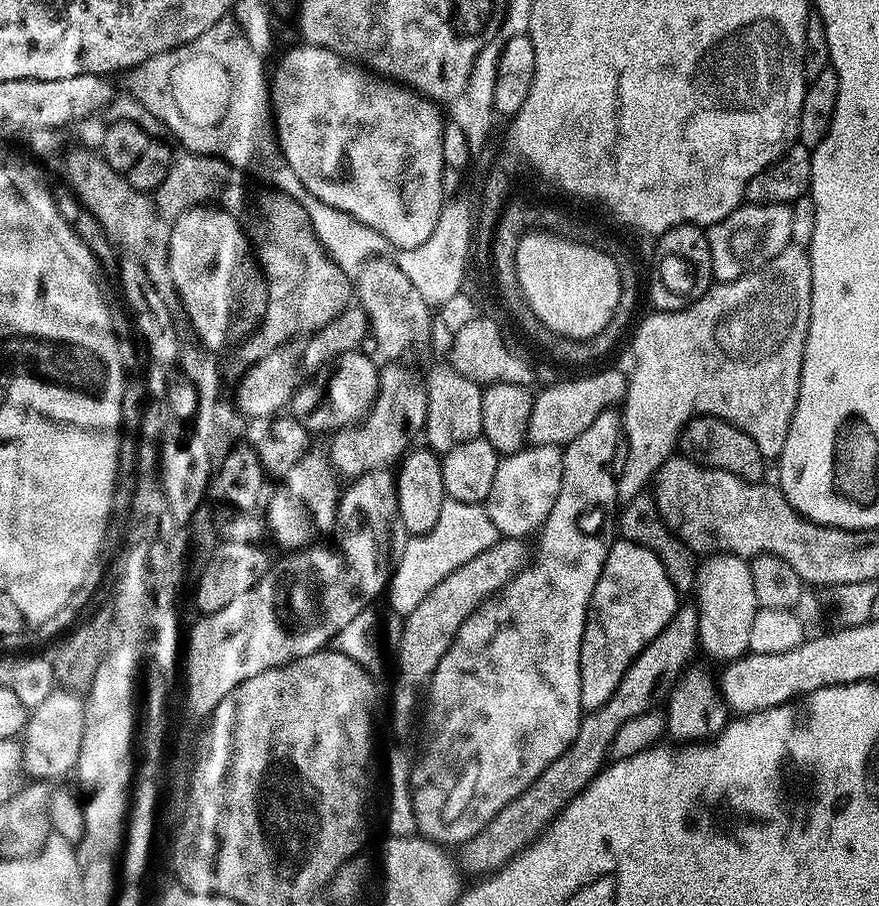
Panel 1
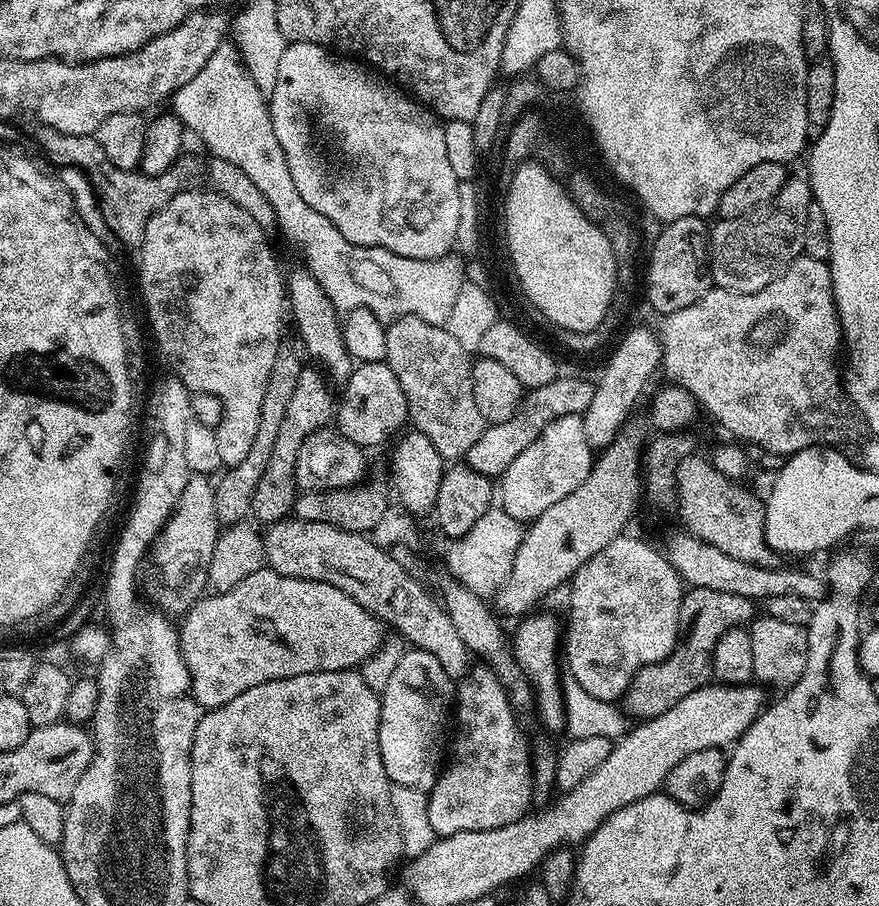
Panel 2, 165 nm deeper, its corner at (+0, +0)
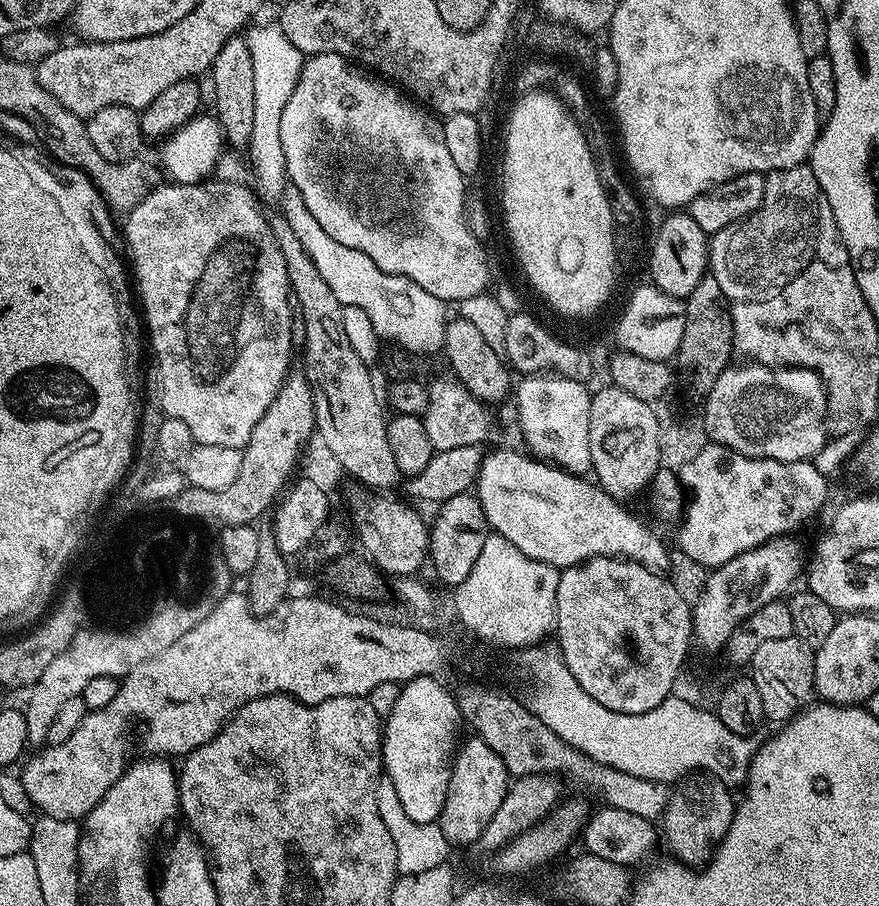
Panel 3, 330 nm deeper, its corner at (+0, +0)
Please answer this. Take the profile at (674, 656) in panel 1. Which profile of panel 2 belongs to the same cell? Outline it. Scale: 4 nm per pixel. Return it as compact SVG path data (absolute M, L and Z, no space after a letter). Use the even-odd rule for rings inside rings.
M689 587L680 603L681 633L676 649L665 660L656 660L645 668L639 668L623 694L623 711L636 715L637 721L649 720L658 714L666 714L666 710L670 710L674 702L682 702L686 694L710 683L714 676L712 659L714 646L718 646L718 638L722 638L727 628L751 621L754 616L752 608L753 601L738 594L722 594L722 590Z

